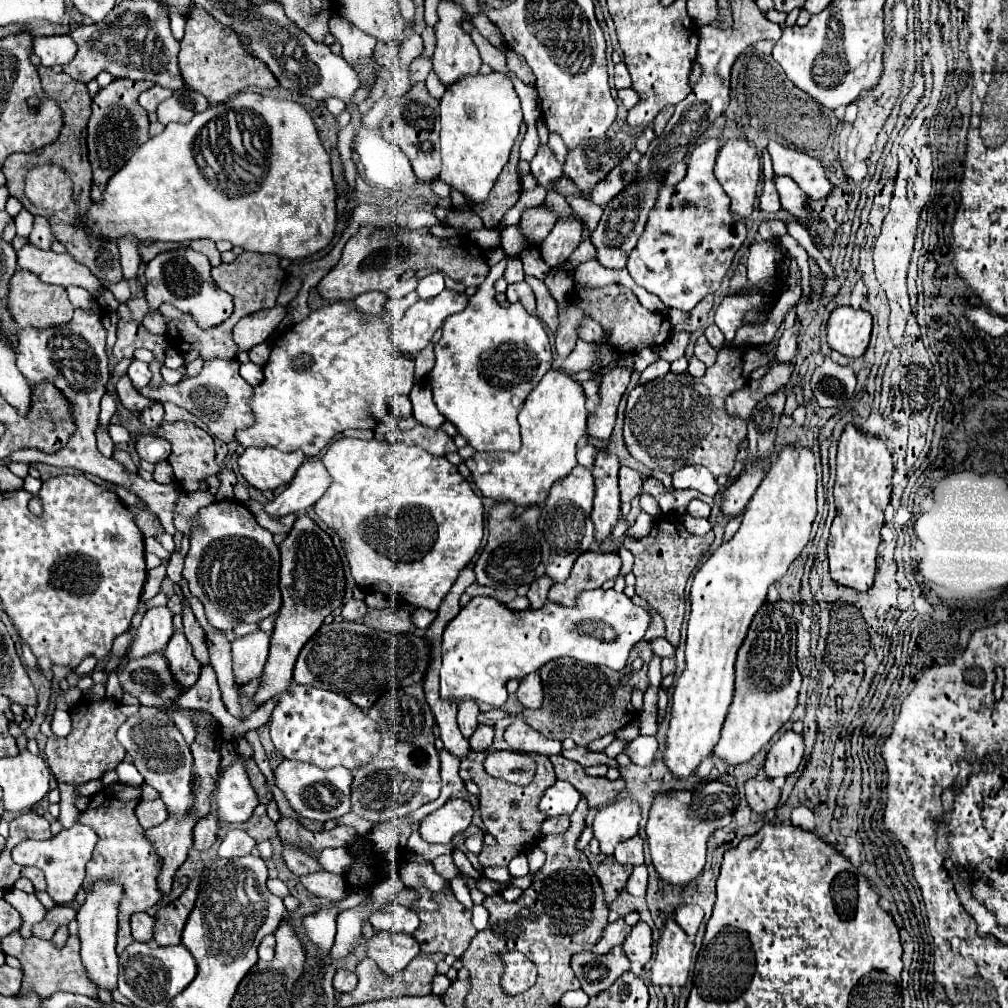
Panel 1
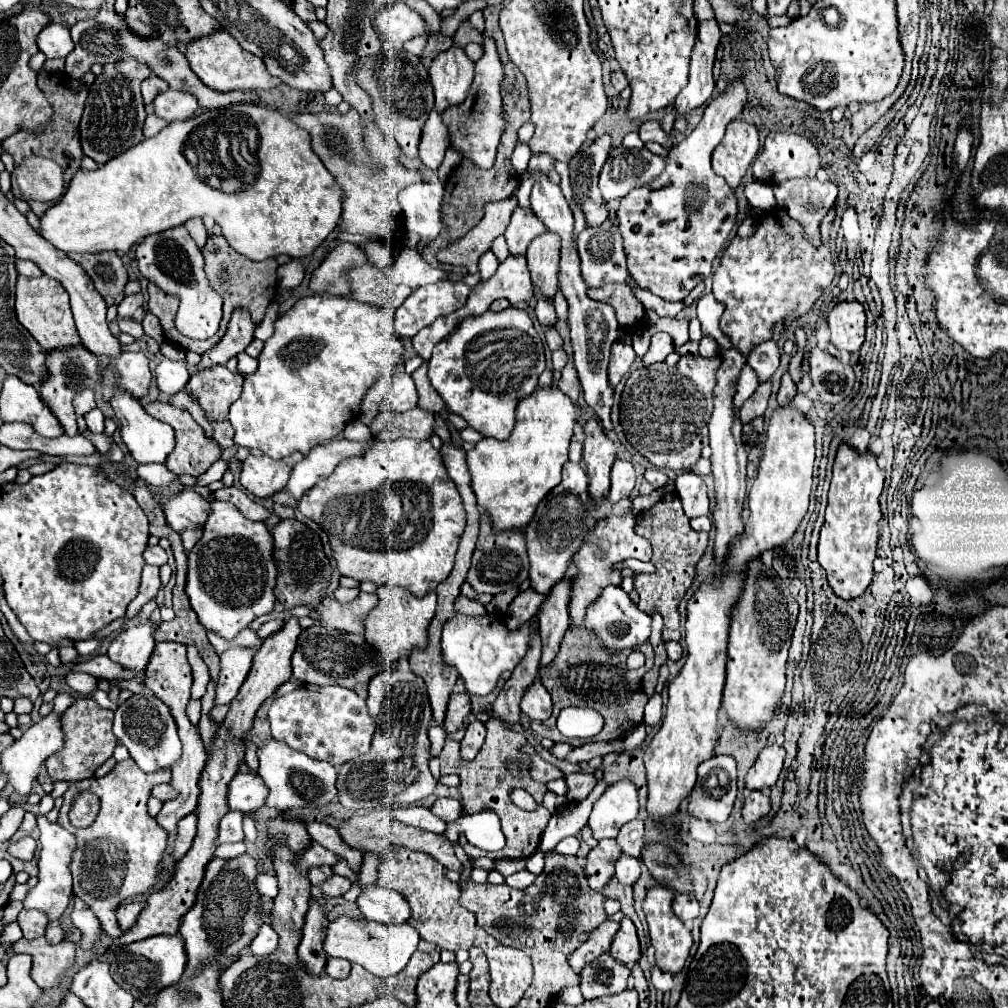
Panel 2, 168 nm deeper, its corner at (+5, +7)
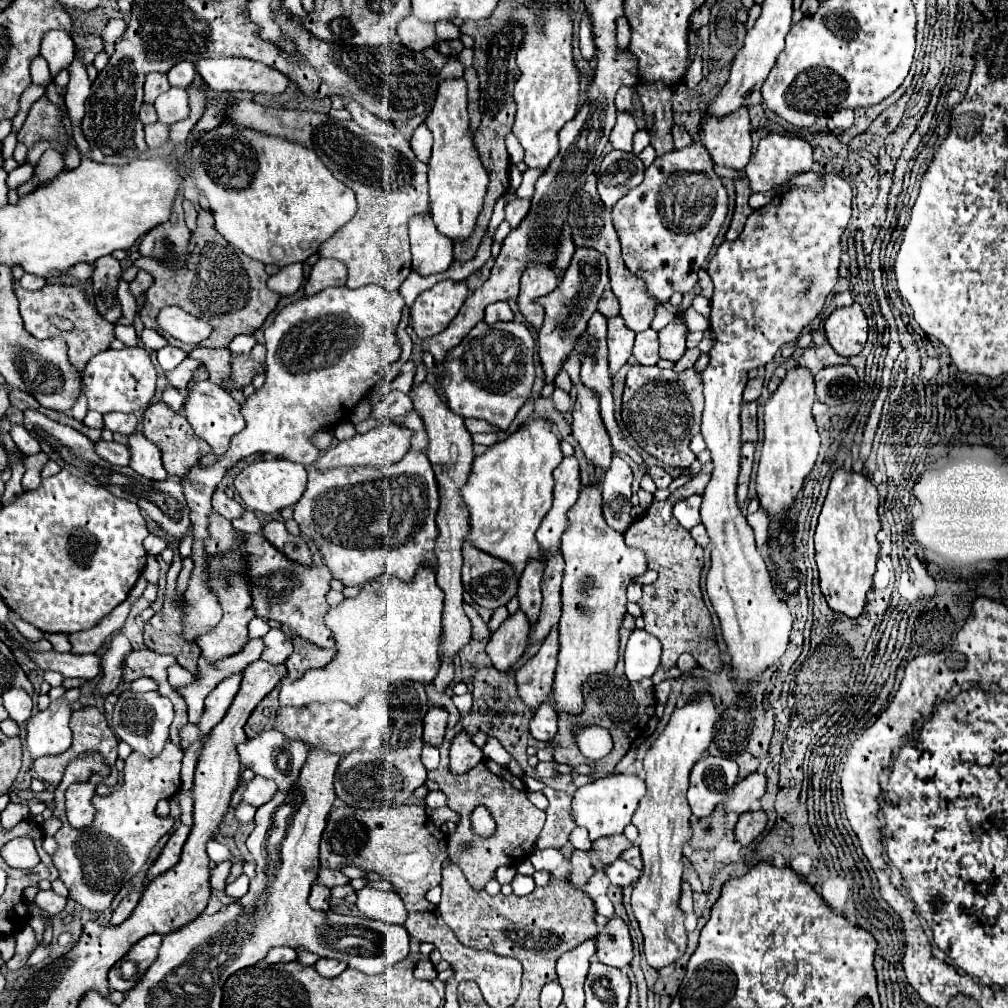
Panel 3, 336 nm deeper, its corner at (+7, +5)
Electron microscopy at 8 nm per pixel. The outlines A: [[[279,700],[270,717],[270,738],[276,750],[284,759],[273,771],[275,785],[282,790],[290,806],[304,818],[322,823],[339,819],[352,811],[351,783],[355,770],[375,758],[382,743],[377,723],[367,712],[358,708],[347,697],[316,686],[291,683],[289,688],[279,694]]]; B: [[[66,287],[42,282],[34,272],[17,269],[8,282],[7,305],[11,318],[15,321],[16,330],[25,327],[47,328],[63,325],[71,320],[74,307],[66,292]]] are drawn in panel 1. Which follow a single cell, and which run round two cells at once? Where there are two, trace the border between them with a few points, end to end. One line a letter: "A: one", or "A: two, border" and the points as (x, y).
A: two, border (284, 759), (299, 759), (325, 769), (335, 765), (343, 765), (350, 770)
B: one

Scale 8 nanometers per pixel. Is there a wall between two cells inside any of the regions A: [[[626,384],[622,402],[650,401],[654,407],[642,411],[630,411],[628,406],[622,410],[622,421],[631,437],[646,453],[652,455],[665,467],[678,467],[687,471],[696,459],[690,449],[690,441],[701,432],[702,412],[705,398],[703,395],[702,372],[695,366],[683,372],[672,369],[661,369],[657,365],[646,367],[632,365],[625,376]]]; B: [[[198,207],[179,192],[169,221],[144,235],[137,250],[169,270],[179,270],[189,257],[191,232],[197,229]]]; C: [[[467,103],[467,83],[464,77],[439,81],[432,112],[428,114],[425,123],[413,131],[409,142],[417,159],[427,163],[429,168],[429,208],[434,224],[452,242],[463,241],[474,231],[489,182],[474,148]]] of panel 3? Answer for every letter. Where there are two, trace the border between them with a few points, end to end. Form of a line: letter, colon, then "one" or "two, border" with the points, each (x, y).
A: one
B: two, border (184, 197), (182, 199), (184, 222), (191, 231)
C: two, border (425, 123), (432, 135), (432, 148), (427, 163)

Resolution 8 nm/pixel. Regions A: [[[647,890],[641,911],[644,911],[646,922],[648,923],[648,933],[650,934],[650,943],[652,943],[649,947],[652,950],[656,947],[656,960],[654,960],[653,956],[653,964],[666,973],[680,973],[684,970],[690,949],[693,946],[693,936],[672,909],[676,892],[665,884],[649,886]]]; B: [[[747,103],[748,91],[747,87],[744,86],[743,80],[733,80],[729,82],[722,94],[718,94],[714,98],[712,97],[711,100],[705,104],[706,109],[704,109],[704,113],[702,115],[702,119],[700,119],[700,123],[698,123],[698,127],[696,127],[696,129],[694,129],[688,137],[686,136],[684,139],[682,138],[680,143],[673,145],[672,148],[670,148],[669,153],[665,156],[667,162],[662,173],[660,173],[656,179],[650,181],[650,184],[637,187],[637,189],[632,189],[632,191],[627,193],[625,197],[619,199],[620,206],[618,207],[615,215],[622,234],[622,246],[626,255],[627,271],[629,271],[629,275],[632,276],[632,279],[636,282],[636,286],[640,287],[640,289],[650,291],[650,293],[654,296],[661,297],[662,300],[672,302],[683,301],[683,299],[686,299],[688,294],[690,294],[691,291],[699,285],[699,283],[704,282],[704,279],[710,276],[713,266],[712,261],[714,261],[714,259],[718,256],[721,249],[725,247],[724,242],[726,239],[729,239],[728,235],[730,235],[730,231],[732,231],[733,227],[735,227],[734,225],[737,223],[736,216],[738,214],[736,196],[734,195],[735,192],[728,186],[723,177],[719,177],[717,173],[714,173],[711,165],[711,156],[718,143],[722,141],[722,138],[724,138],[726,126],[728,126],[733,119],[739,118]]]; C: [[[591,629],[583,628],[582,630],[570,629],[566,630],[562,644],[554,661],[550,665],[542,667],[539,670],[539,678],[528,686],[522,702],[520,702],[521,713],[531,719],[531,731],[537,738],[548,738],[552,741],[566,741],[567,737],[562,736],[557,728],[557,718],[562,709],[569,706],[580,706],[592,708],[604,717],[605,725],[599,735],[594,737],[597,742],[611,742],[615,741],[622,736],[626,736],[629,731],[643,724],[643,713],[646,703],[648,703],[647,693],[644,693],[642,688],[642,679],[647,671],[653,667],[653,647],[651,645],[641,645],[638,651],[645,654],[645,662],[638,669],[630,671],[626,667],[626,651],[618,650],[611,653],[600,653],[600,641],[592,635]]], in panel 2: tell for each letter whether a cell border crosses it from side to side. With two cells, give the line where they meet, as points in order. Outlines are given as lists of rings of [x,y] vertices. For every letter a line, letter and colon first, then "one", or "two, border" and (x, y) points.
A: one
B: one
C: two, border (539, 678), (541, 684), (550, 695), (552, 711), (546, 720), (531, 720)

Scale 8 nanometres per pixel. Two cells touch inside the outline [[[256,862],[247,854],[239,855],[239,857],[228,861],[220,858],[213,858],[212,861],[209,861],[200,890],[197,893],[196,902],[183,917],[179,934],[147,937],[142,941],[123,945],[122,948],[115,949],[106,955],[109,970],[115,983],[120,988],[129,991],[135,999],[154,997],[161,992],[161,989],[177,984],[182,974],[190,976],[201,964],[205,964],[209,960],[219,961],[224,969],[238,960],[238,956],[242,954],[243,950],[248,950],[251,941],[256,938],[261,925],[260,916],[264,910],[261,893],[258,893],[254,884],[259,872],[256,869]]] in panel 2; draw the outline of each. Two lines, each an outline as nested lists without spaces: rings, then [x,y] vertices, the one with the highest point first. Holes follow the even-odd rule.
[[[247,854],[228,861],[213,858],[208,862],[196,902],[183,917],[179,929],[187,953],[185,976],[190,976],[209,960],[219,961],[224,969],[227,968],[238,960],[243,950],[248,950],[251,941],[256,938],[264,910],[261,893],[254,884],[259,872],[256,862]]]
[[[154,935],[142,941],[123,945],[106,955],[112,979],[122,989],[129,991],[135,999],[157,996],[161,989],[177,984],[185,974],[187,953],[184,941],[177,935]]]

